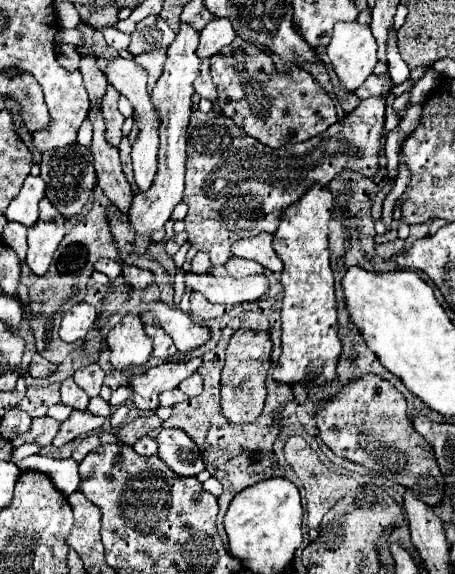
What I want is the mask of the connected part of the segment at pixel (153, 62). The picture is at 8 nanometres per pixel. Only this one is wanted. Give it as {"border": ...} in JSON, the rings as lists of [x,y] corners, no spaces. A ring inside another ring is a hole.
{"border":[[[157,48],[157,50],[151,50],[151,52],[135,58],[135,62],[141,64],[149,74],[149,90],[153,88],[153,84],[161,76],[161,70],[163,70],[163,64],[165,64],[165,50],[167,48]]]}

